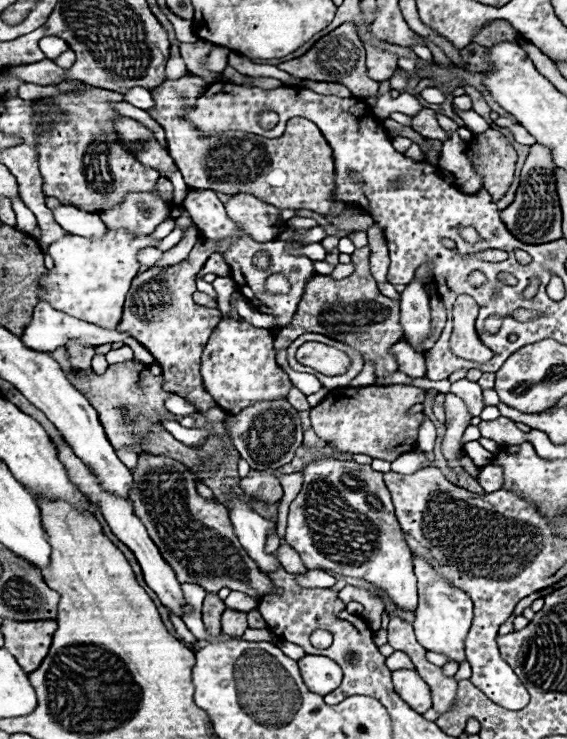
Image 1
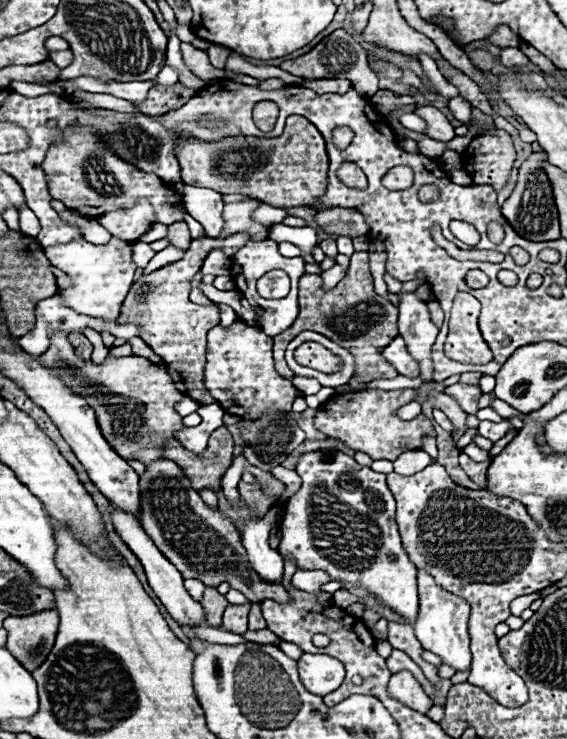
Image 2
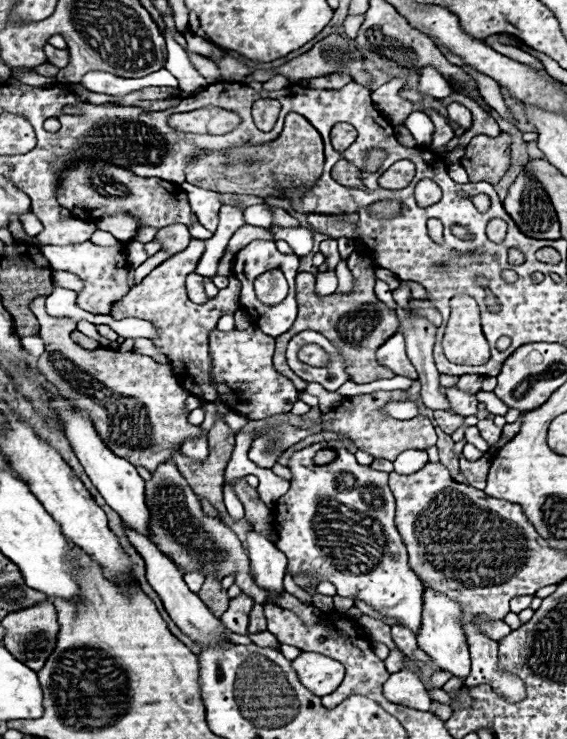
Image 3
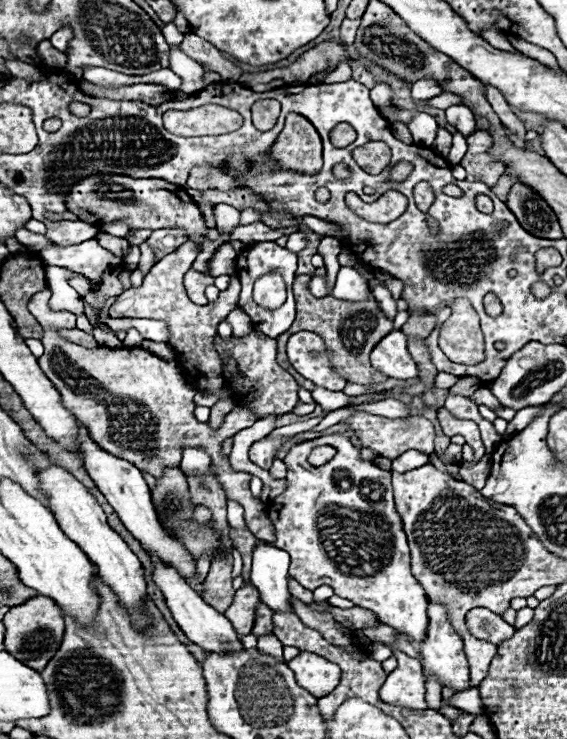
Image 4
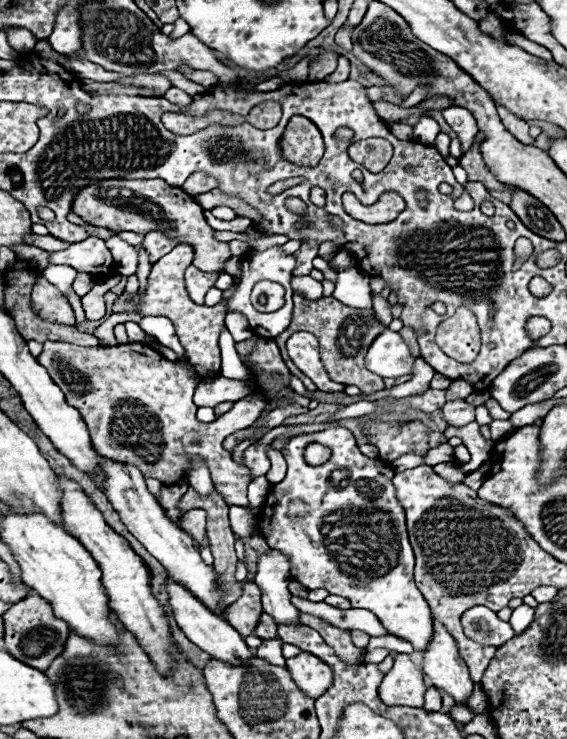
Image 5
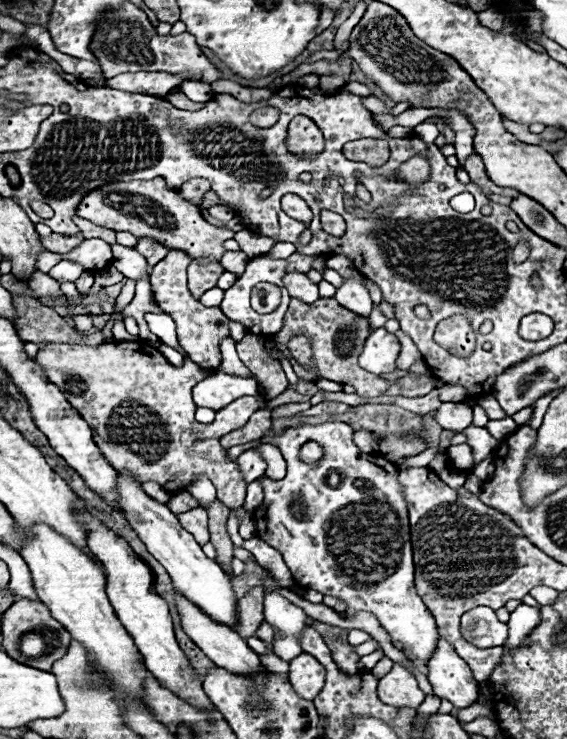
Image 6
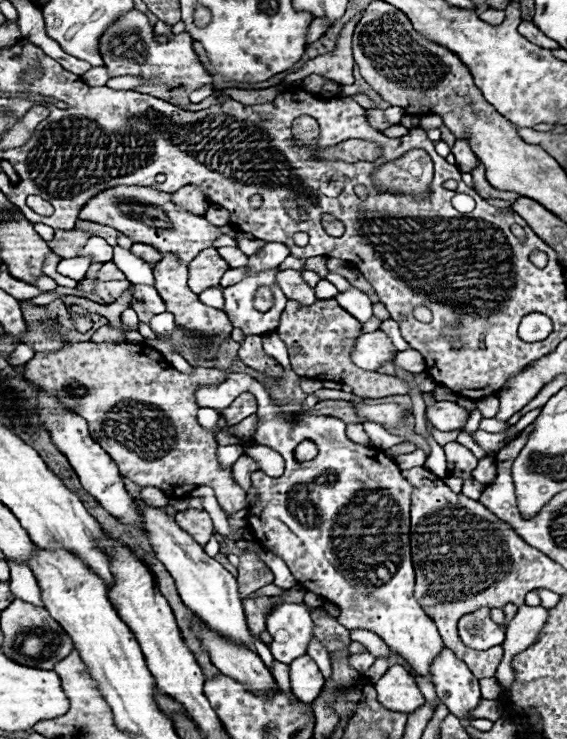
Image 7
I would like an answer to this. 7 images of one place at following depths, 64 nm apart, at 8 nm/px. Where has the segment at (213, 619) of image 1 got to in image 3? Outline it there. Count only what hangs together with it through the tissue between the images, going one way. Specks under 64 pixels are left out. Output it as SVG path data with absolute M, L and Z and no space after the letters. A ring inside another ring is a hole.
M206 578L202 592L198 596L204 604L208 604L208 608L212 608L212 614L216 618L220 618L230 604L228 594L224 590L220 590L220 580L216 580L216 578Z

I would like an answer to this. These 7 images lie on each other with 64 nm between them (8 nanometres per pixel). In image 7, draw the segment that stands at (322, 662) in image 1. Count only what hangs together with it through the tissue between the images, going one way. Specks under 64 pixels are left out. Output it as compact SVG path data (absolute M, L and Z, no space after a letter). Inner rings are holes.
M306 654L290 662L290 682L292 694L302 702L314 702L324 688L322 672L318 670L316 662L312 662Z

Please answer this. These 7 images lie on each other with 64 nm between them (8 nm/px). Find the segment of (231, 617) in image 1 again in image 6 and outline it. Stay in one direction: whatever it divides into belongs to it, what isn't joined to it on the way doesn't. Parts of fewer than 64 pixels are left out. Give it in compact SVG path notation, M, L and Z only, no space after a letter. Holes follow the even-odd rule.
M254 586L238 600L238 620L236 620L236 632L242 638L254 636L258 626L262 624L262 588Z

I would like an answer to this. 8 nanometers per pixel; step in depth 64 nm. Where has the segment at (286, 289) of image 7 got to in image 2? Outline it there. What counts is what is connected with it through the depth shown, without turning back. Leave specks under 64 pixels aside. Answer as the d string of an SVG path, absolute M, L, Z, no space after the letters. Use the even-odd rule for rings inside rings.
M332 266L330 270L326 270L326 272L322 272L322 278L324 278L324 286L326 288L334 288L344 276L346 276L346 268L342 268L342 266Z

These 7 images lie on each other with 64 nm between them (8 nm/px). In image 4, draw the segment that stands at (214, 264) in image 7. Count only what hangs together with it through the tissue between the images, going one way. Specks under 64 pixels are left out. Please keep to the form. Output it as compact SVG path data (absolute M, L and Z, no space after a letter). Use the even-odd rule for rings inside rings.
M188 270L186 276L184 276L184 286L188 290L188 298L194 304L208 304L206 296L204 296L204 288L208 284L214 284L214 278L208 276L208 274L200 274L196 270Z

